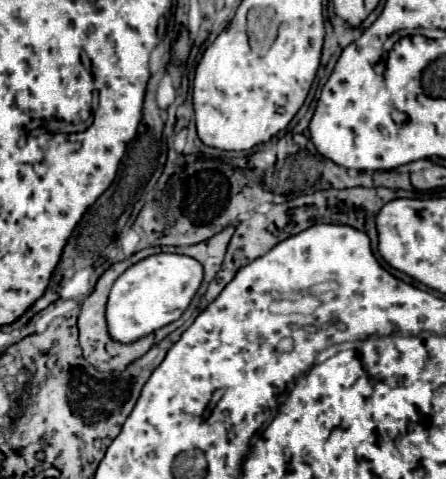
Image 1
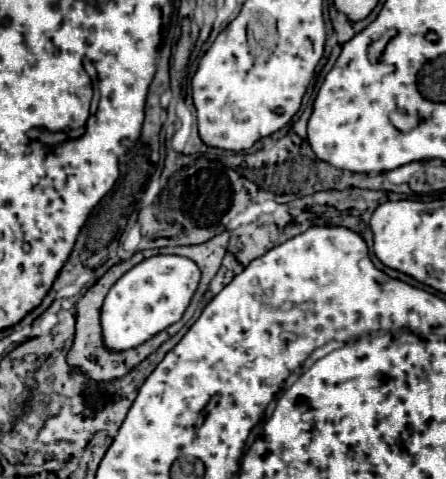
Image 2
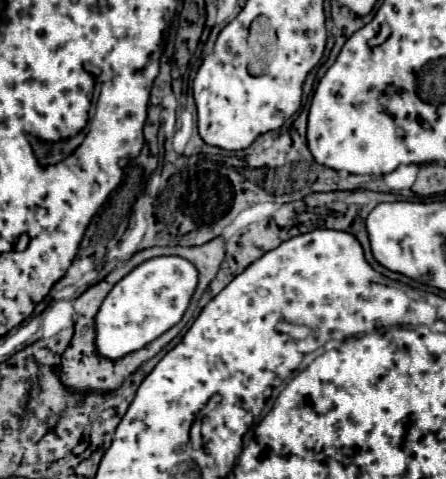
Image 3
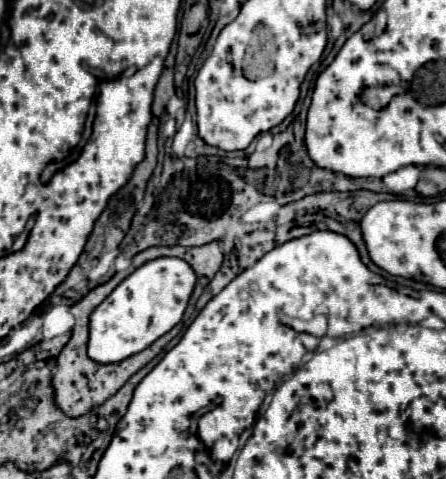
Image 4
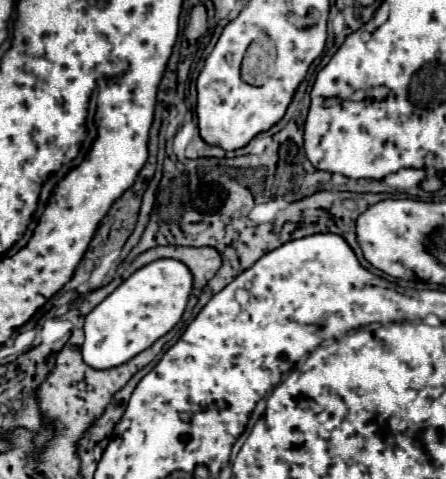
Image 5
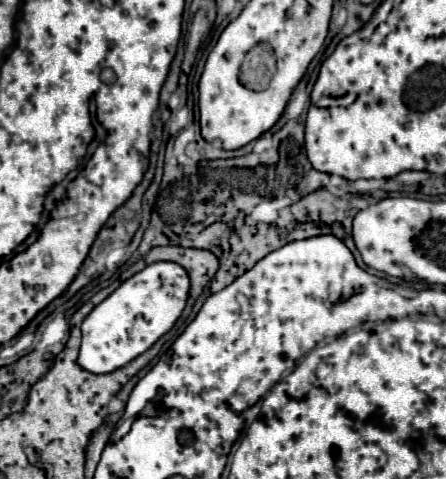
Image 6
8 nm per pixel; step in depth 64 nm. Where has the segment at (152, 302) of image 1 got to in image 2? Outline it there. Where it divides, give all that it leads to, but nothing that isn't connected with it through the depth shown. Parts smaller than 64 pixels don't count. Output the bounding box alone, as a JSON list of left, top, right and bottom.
[102,256,200,350]

